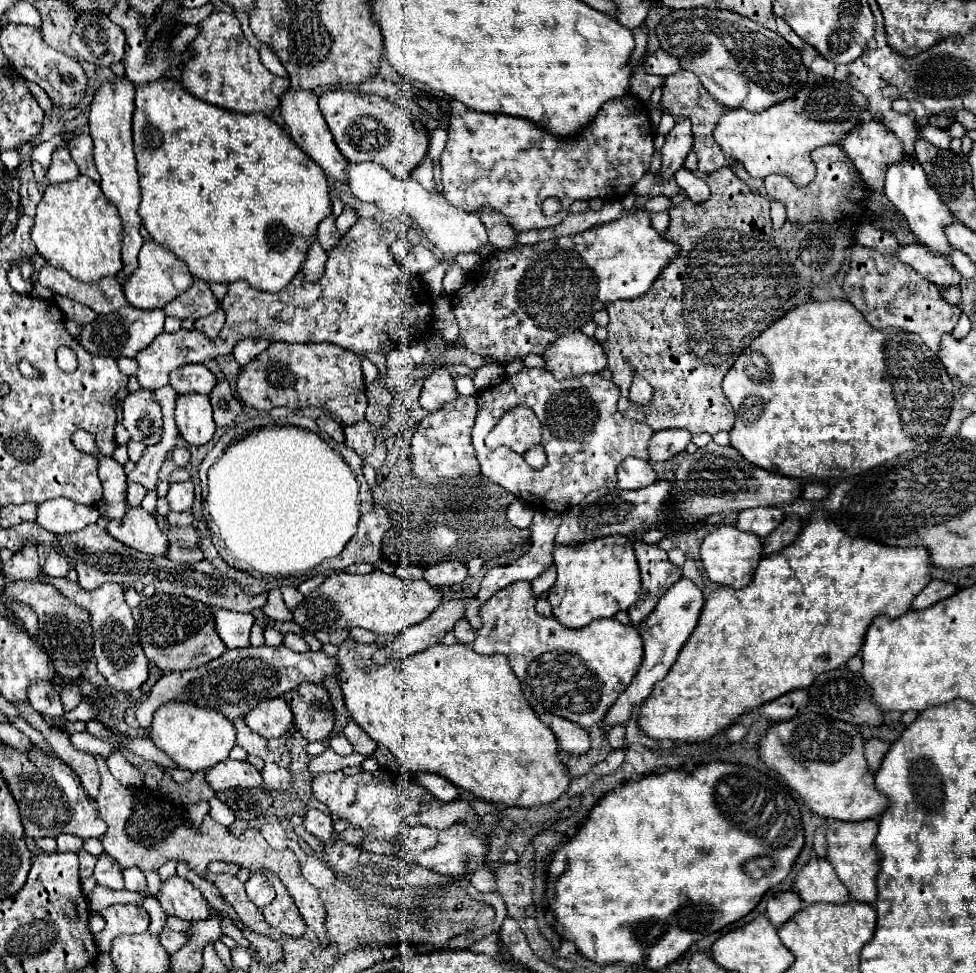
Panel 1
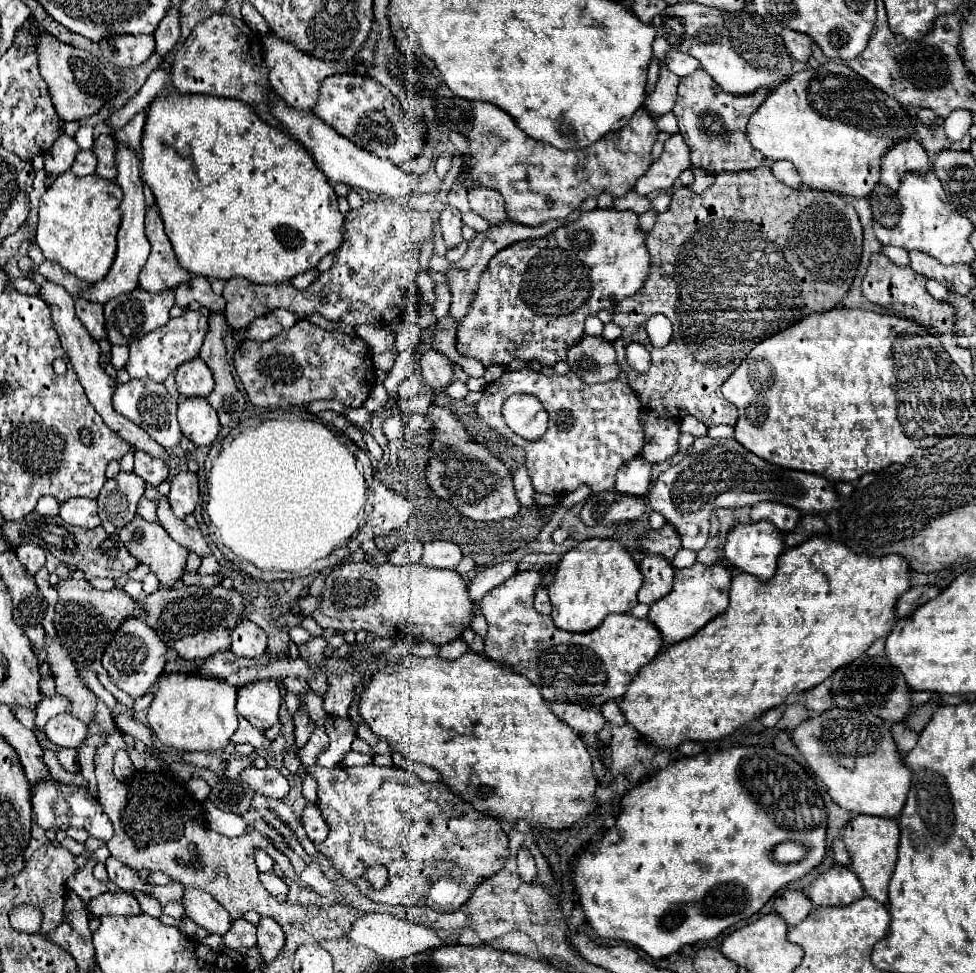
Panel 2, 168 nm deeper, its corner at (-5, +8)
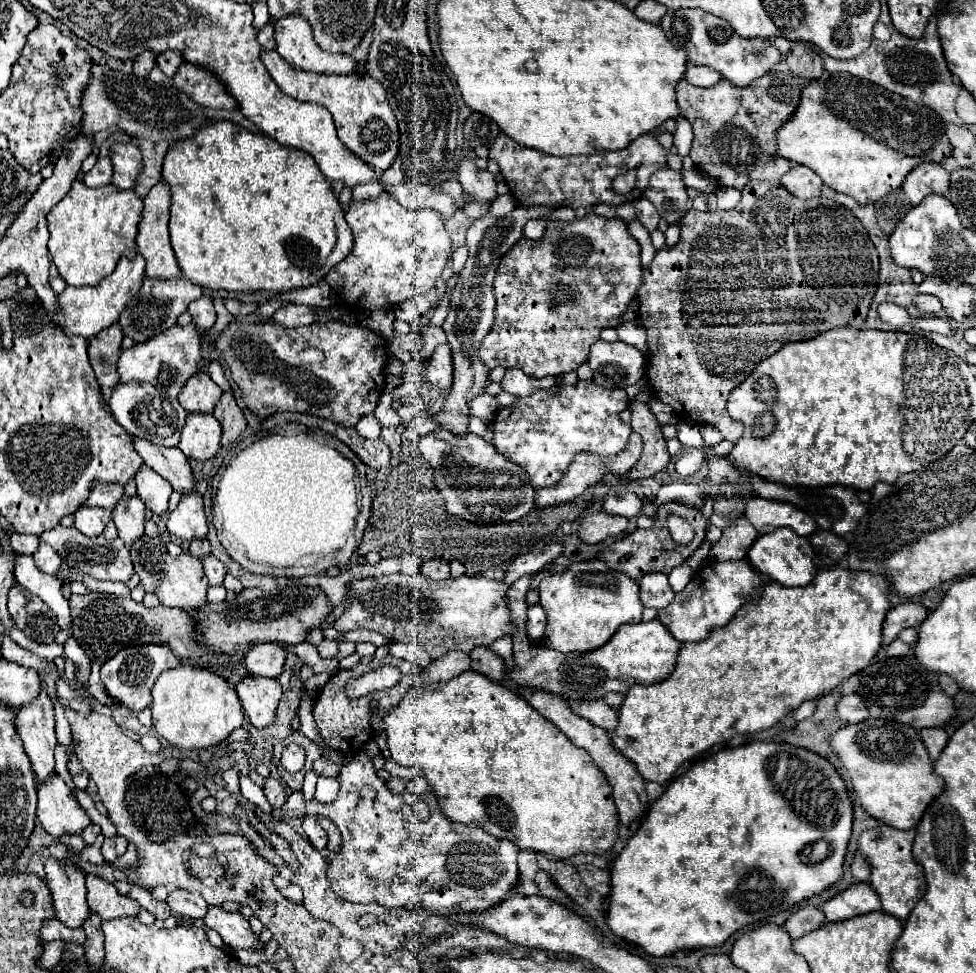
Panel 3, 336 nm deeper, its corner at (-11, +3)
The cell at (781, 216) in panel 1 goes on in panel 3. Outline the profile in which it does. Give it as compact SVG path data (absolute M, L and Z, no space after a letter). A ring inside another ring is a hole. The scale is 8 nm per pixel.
M839 72L829 80L811 80L807 86L803 86L799 106L779 126L775 132L775 142L783 158L811 168L815 174L819 174L825 186L855 198L859 204L881 200L889 192L897 190L907 172L923 160L941 162L951 154L943 120L933 110L847 72Z

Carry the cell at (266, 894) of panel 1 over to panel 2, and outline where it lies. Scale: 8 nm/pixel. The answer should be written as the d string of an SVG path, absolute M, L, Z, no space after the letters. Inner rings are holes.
M261 873L261 883L265 885L265 889L267 889L271 895L277 895L277 899L287 899L289 887L287 887L285 881L279 879L277 875L273 875L273 873Z

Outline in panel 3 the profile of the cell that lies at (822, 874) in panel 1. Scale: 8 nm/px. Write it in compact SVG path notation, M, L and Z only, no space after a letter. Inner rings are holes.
M867 882L851 884L847 890L835 894L823 904L823 914L829 922L847 920L875 910L881 910L881 902Z

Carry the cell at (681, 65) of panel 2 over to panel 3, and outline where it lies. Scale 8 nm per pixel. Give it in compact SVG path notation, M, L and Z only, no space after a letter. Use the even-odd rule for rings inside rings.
M687 66L685 80L695 86L713 86L721 80L721 74L707 66Z

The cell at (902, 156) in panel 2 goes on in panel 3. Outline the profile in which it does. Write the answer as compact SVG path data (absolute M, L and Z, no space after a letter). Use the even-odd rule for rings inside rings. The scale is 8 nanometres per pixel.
M919 164L919 168L913 168L907 174L907 180L903 180L901 190L907 194L909 202L917 206L925 196L929 194L941 194L945 196L949 188L949 172L941 164Z

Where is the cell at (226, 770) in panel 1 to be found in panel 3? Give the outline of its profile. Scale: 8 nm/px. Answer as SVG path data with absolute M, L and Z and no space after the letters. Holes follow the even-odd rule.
M269 776L269 778L265 780L265 784L263 784L263 792L265 792L267 802L269 802L273 808L281 808L281 806L285 804L285 790L283 790L283 784L281 784L277 778Z

